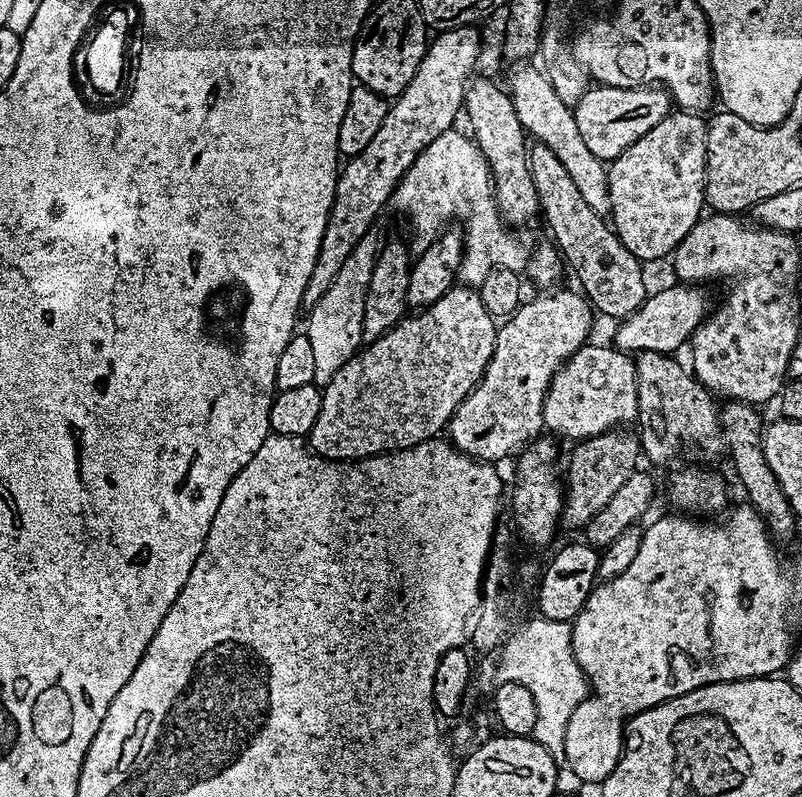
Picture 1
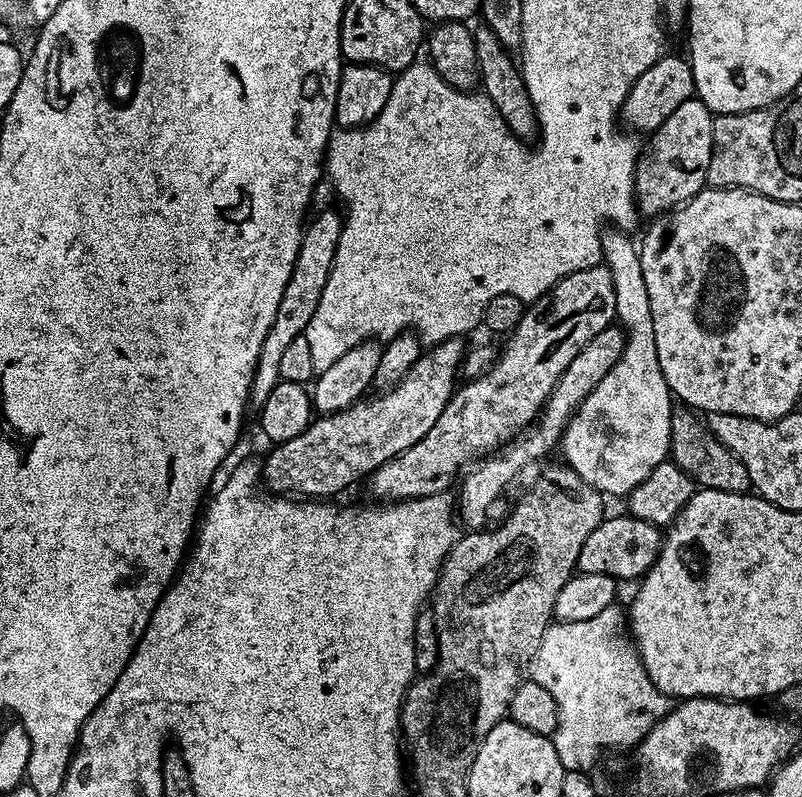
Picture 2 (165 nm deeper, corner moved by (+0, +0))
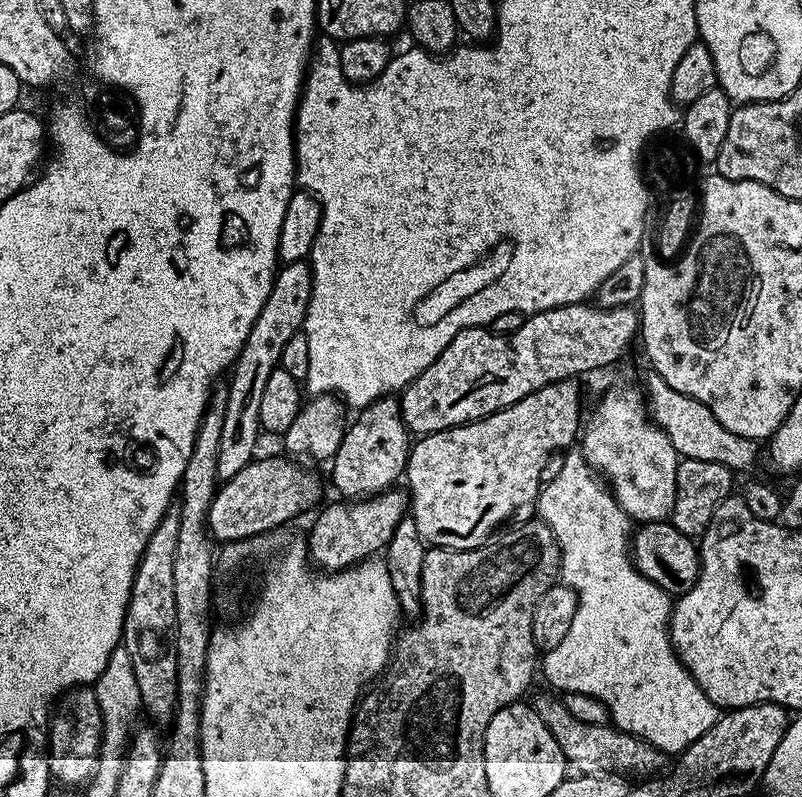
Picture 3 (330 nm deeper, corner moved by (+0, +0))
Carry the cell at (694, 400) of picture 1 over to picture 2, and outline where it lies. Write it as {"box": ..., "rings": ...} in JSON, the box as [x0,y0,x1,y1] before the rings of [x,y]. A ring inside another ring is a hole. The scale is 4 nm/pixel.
{"box":[669,408,752,493],"rings":[[[686,408],[675,409],[672,413],[669,453],[673,463],[679,465],[681,470],[703,488],[720,489],[723,492],[730,493],[749,493],[752,483],[750,482],[750,474],[746,471],[746,466],[743,466],[741,459],[734,455],[724,443],[718,442],[716,436],[709,431],[707,425],[701,419],[699,421],[695,416],[697,415],[693,411]]]}

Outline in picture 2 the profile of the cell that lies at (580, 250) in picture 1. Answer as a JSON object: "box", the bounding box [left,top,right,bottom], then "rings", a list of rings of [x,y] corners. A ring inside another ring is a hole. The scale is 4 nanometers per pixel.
{"box":[472,22,540,142],"rings":[[[483,22],[477,23],[472,28],[474,38],[474,54],[480,67],[480,83],[483,95],[498,106],[498,114],[506,122],[508,129],[518,137],[519,140],[532,142],[537,139],[540,123],[536,117],[534,106],[530,102],[530,94],[526,90],[524,73],[520,71],[519,63],[514,59],[513,53],[502,42],[498,42],[498,34],[490,30],[490,26]]]}

